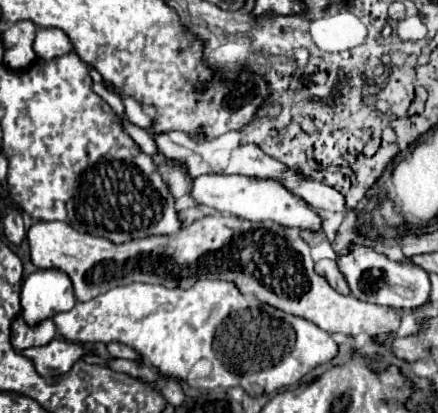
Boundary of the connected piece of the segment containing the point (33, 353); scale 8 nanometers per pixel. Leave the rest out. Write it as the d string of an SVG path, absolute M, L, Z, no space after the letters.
M54 339L52 343L48 343L48 347L30 347L28 351L24 351L24 355L32 359L32 363L36 365L36 371L42 377L68 373L72 365L84 359L88 353L92 351L84 349L78 343L70 343L66 339Z

